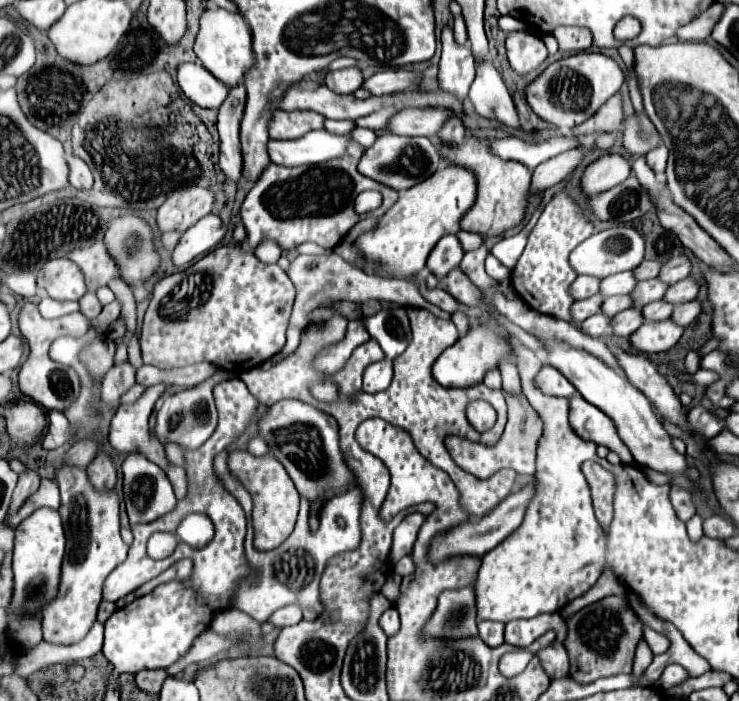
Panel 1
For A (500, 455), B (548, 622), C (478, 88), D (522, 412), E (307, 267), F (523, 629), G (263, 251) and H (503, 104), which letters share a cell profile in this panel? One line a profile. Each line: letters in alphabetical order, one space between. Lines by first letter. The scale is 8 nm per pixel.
A D
B F
C H
E
G

